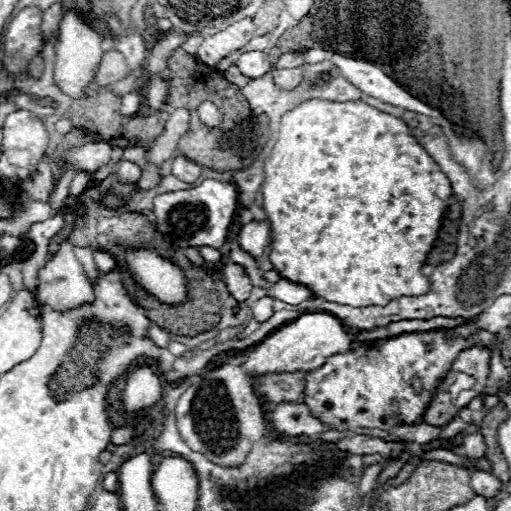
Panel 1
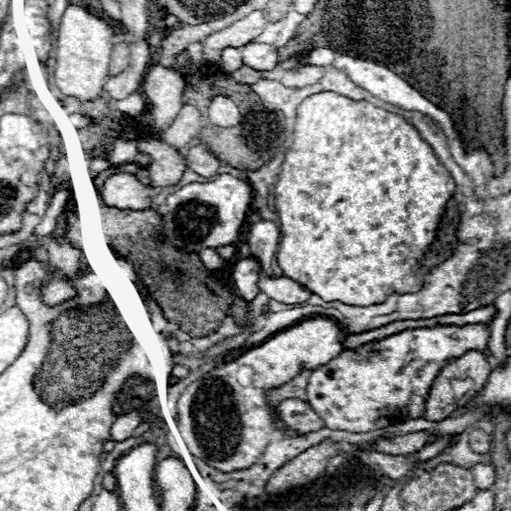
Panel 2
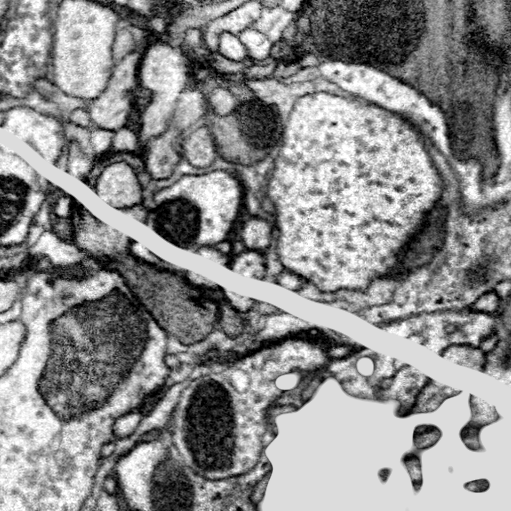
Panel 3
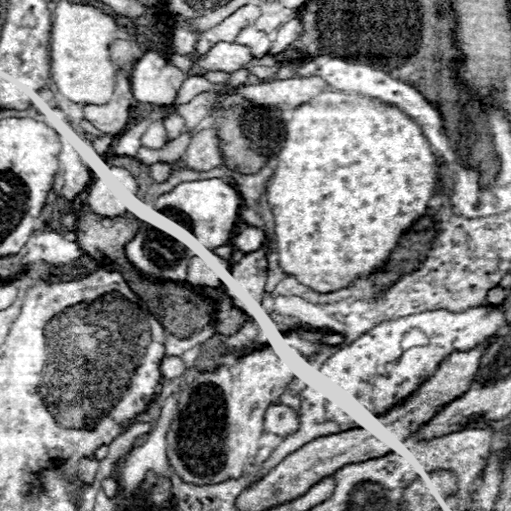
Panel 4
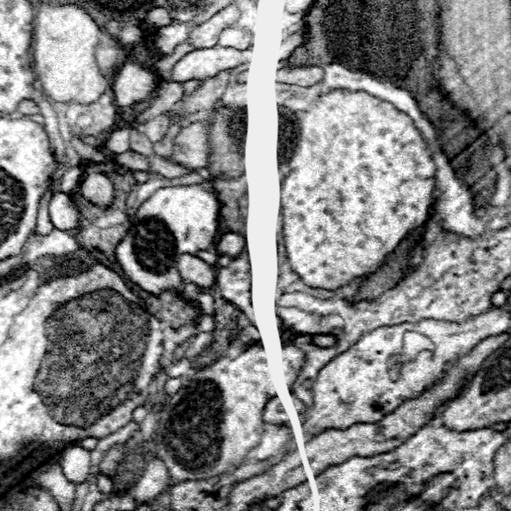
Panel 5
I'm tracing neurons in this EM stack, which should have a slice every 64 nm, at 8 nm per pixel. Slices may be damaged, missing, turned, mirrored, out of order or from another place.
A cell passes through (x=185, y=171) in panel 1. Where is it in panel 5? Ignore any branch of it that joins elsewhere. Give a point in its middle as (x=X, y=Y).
(x=191, y=147)

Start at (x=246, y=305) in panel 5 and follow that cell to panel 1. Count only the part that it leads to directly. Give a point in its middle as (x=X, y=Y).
(x=235, y=277)

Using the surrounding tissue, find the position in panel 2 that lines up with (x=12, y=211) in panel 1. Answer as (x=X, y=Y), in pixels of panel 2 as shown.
(x=6, y=213)

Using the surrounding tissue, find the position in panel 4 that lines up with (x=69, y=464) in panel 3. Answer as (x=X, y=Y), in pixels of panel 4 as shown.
(x=65, y=465)

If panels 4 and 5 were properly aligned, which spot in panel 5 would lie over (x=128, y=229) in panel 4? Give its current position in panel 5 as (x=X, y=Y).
(x=121, y=226)

